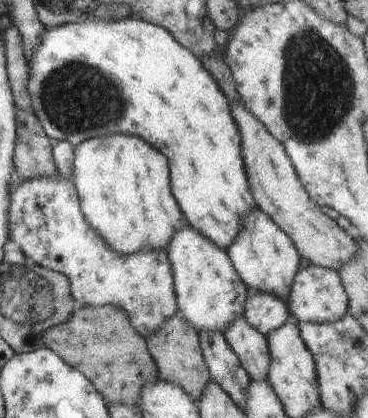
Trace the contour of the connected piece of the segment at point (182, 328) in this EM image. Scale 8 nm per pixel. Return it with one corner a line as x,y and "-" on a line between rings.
180,313
175,314
161,325
161,329
155,335
147,337
146,344
149,355
157,364
159,379
181,387
191,397
191,401
197,402
201,399
203,390
212,379
202,354
199,333
195,327
187,323

